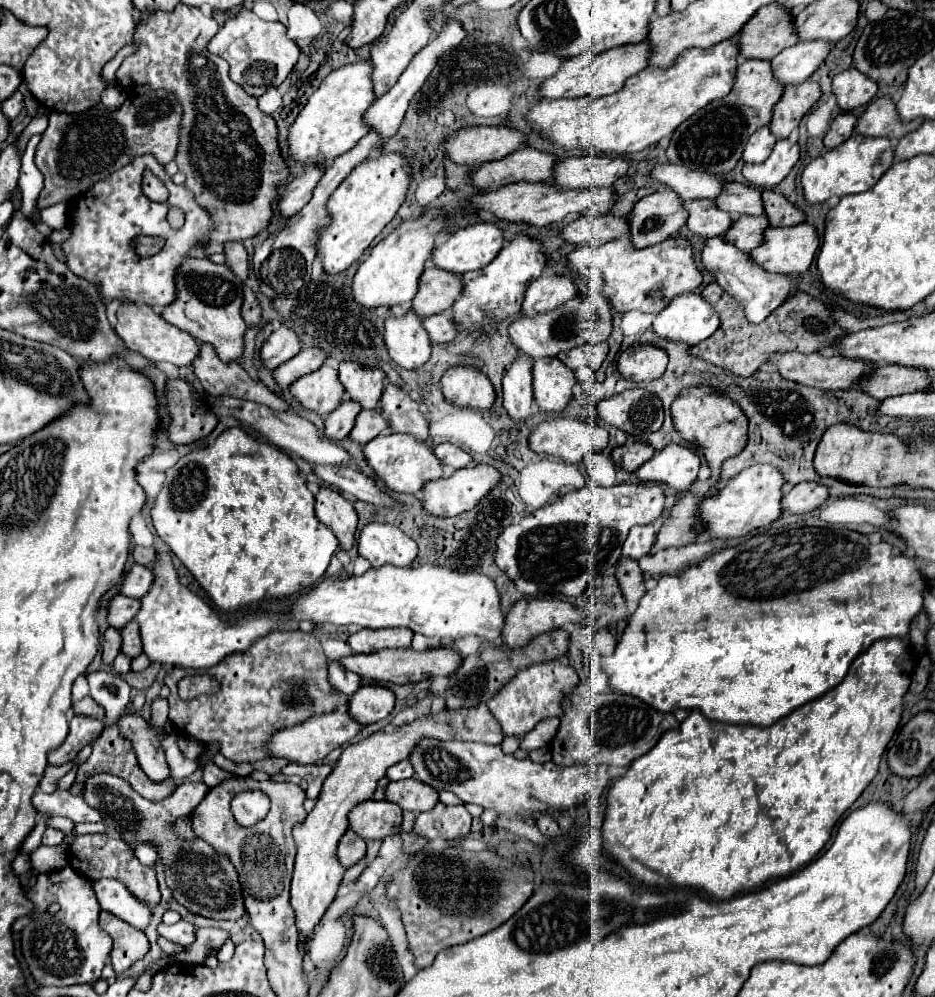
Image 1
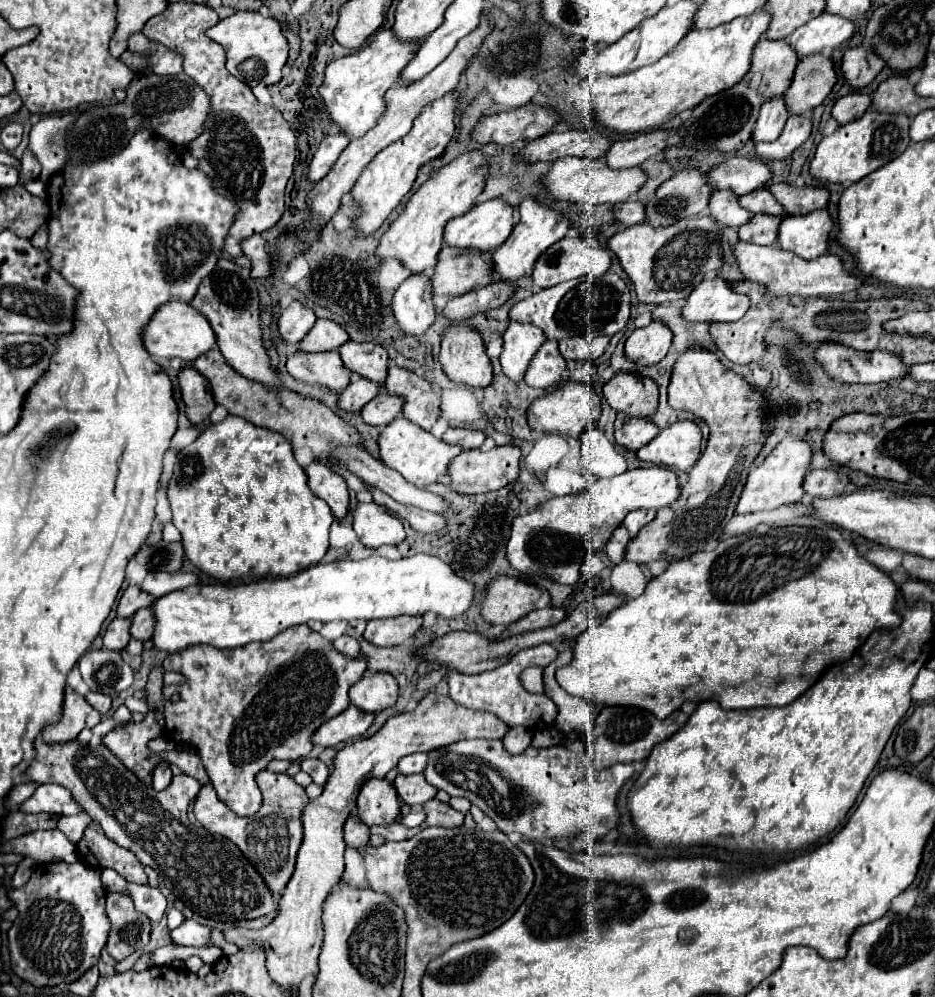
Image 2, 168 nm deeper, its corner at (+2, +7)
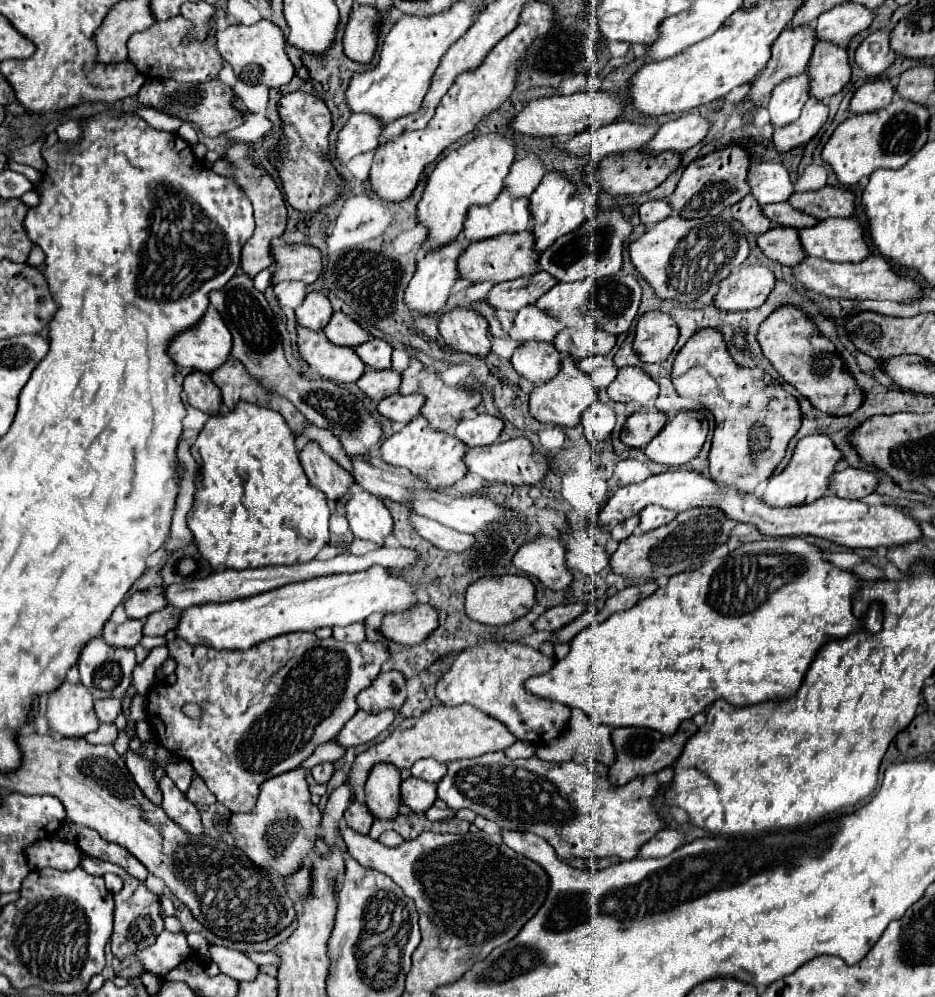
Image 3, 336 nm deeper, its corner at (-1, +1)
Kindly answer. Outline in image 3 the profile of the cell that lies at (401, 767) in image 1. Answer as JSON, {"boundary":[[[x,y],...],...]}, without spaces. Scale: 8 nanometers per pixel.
{"boundary":[[[420,759],[412,765],[412,777],[430,781],[430,783],[438,783],[442,779],[442,775],[446,773],[446,765],[438,763],[434,759]]]}

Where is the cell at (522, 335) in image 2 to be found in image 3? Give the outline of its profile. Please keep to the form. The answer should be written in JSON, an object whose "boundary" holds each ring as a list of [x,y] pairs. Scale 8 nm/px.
{"boundary":[[[528,305],[516,313],[514,325],[510,329],[510,337],[518,345],[524,345],[528,341],[552,343],[554,335],[558,335],[560,331],[562,331],[562,323],[558,323],[558,319],[538,311],[534,305]]]}

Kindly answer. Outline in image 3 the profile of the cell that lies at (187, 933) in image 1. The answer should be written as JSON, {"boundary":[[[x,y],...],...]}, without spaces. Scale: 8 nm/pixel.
{"boundary":[[[208,945],[208,953],[210,953],[210,959],[220,967],[220,971],[236,981],[254,979],[254,975],[258,973],[258,965],[252,963],[244,953],[240,953],[236,949]]]}

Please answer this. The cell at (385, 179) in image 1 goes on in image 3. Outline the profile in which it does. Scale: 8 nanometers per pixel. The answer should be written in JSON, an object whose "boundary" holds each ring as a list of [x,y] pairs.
{"boundary":[[[530,1],[526,7],[522,7],[520,17],[518,17],[518,27],[506,35],[484,59],[484,63],[468,73],[458,75],[454,85],[448,89],[448,93],[442,97],[436,115],[430,119],[430,123],[420,129],[420,131],[410,131],[406,135],[400,135],[398,139],[382,145],[374,153],[372,169],[370,169],[370,185],[372,191],[390,203],[400,203],[404,201],[416,187],[420,173],[424,167],[432,161],[438,159],[438,155],[444,153],[452,143],[456,143],[460,137],[466,133],[474,131],[478,121],[492,113],[494,109],[504,103],[512,89],[514,89],[514,79],[516,79],[516,63],[522,59],[526,53],[526,47],[538,37],[544,35],[552,27],[552,9],[546,3],[540,1]]]}

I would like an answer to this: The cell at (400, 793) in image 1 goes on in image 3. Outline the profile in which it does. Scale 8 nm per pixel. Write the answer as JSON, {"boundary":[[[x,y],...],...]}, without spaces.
{"boundary":[[[408,777],[402,781],[402,803],[410,807],[414,813],[424,813],[436,801],[436,785],[426,783],[422,779]]]}

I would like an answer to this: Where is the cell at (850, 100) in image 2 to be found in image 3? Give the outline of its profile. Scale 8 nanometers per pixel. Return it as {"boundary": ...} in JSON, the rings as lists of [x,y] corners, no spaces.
{"boundary":[[[870,81],[862,85],[852,101],[850,101],[850,113],[872,113],[884,109],[894,97],[894,87],[890,81]]]}

